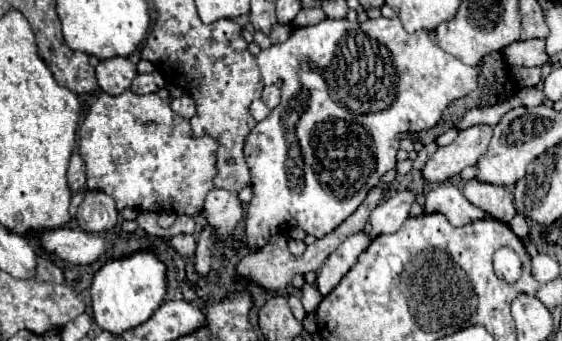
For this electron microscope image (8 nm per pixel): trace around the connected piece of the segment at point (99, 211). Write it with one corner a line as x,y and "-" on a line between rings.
84,190
84,200
78,206
76,222
84,232
106,232
116,226
118,210
110,196
104,192

